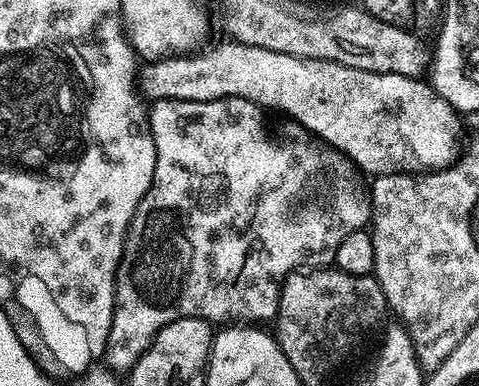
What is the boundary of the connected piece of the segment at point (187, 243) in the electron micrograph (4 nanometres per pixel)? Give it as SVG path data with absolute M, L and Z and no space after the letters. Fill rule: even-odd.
M223 97L215 101L155 100L148 109L149 129L157 147L157 172L153 175L153 185L139 202L133 220L129 224L129 233L125 236L125 249L121 255L121 264L117 267L117 289L113 299L113 321L105 347L104 363L110 369L130 370L140 360L140 356L151 346L161 328L175 319L196 316L199 319L217 322L261 322L272 321L277 315L281 285L293 272L305 266L329 266L333 264L335 250L347 234L360 232L370 223L371 204L359 193L353 192L349 184L340 184L325 173L325 164L313 148L305 144L289 144L284 148L269 137L265 129L265 120L261 117L263 108L241 97Z

